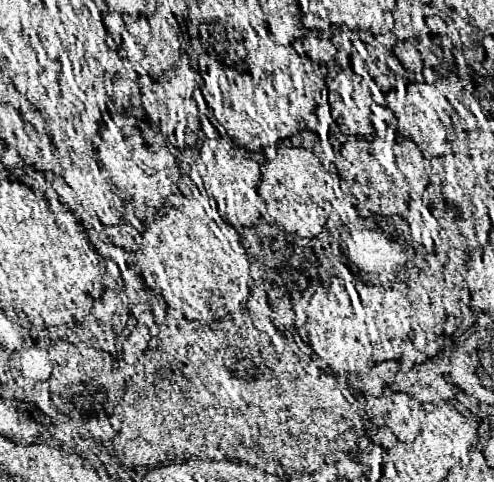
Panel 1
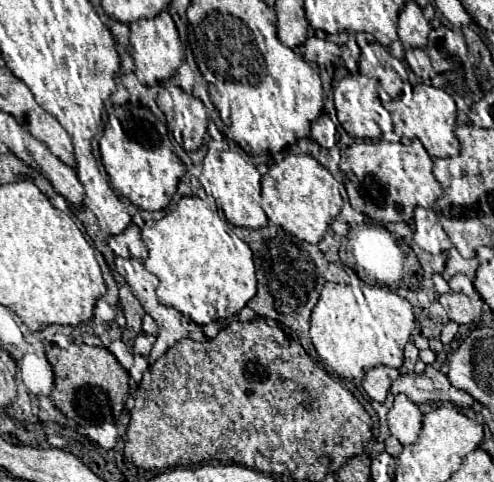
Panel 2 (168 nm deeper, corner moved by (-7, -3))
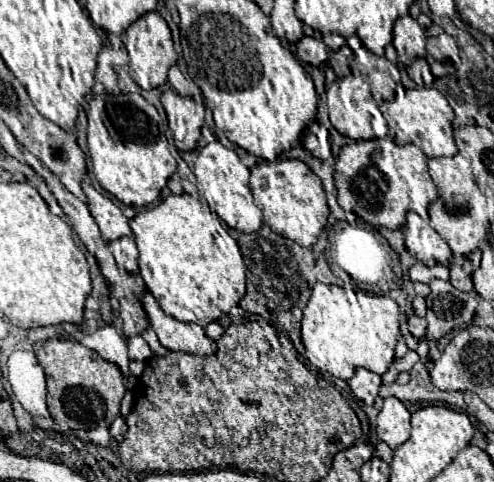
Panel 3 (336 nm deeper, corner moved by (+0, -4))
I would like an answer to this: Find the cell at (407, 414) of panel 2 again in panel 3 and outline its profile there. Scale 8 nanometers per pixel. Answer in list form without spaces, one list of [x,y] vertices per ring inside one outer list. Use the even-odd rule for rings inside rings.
[[[385,398],[385,404],[377,416],[377,436],[395,450],[409,438],[409,418],[411,414],[401,400]]]

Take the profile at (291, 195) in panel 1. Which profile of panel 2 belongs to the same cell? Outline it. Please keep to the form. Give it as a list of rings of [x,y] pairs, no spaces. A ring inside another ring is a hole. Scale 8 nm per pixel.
[[[288,154],[284,161],[271,164],[262,177],[260,205],[274,225],[284,227],[284,231],[306,243],[318,243],[324,237],[330,221],[340,213],[342,197],[338,191],[338,181],[314,157]]]

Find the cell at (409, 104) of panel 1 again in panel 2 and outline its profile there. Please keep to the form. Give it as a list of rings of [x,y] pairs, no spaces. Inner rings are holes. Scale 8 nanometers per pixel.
[[[406,82],[403,90],[401,96],[384,104],[392,116],[394,132],[409,140],[420,139],[430,157],[456,157],[460,153],[460,143],[454,135],[456,127],[454,99],[446,91],[424,83],[412,86]]]

